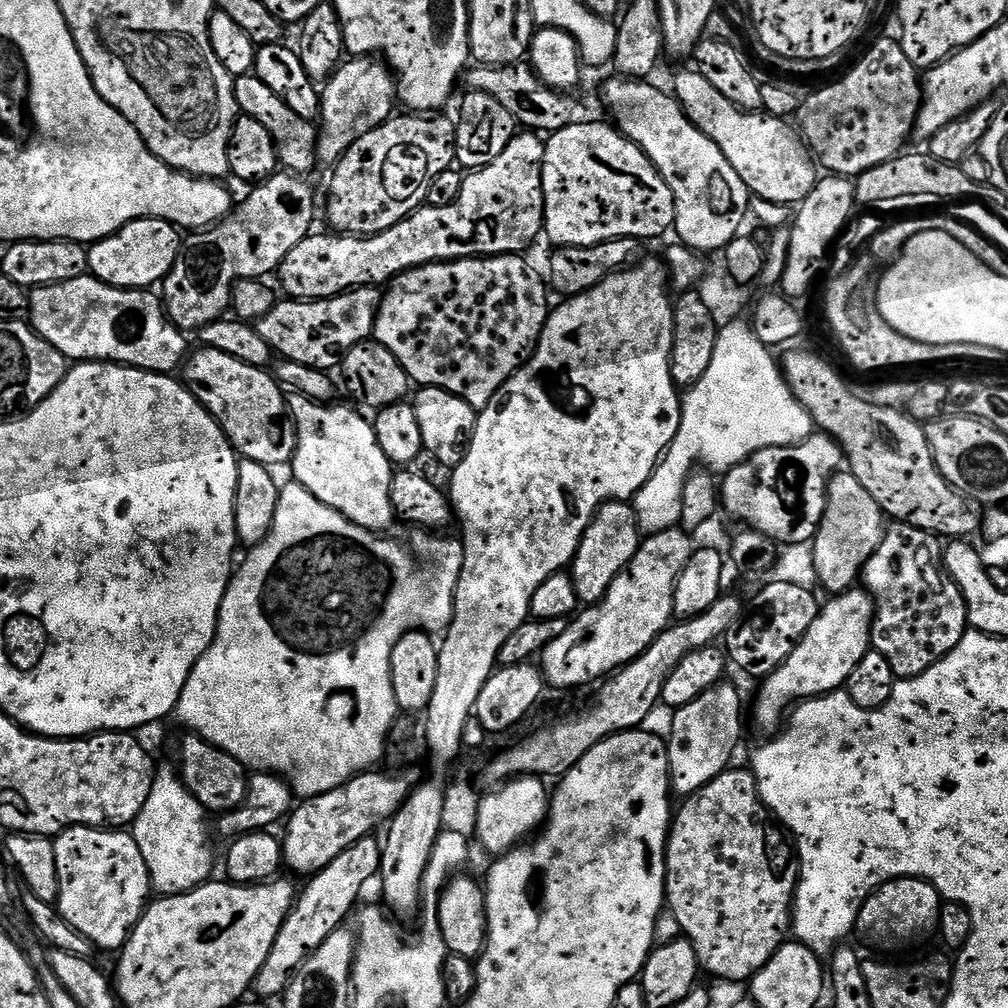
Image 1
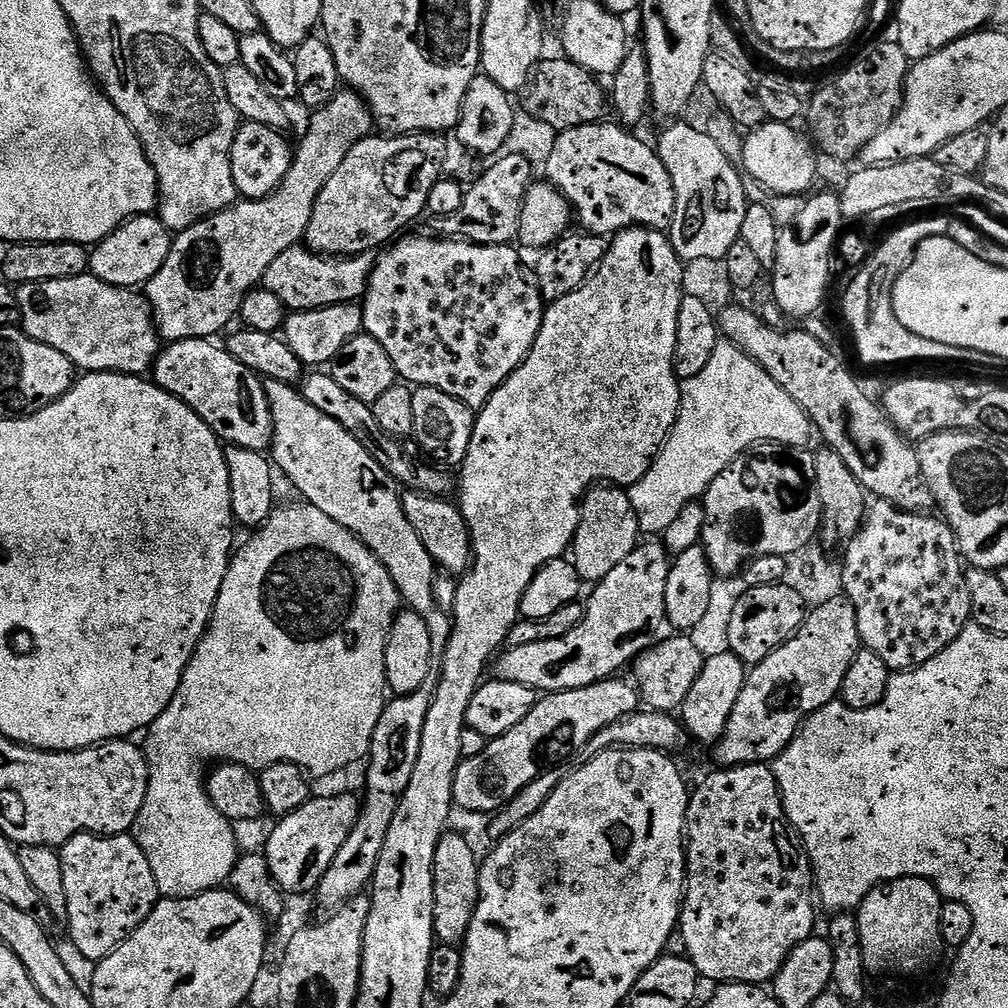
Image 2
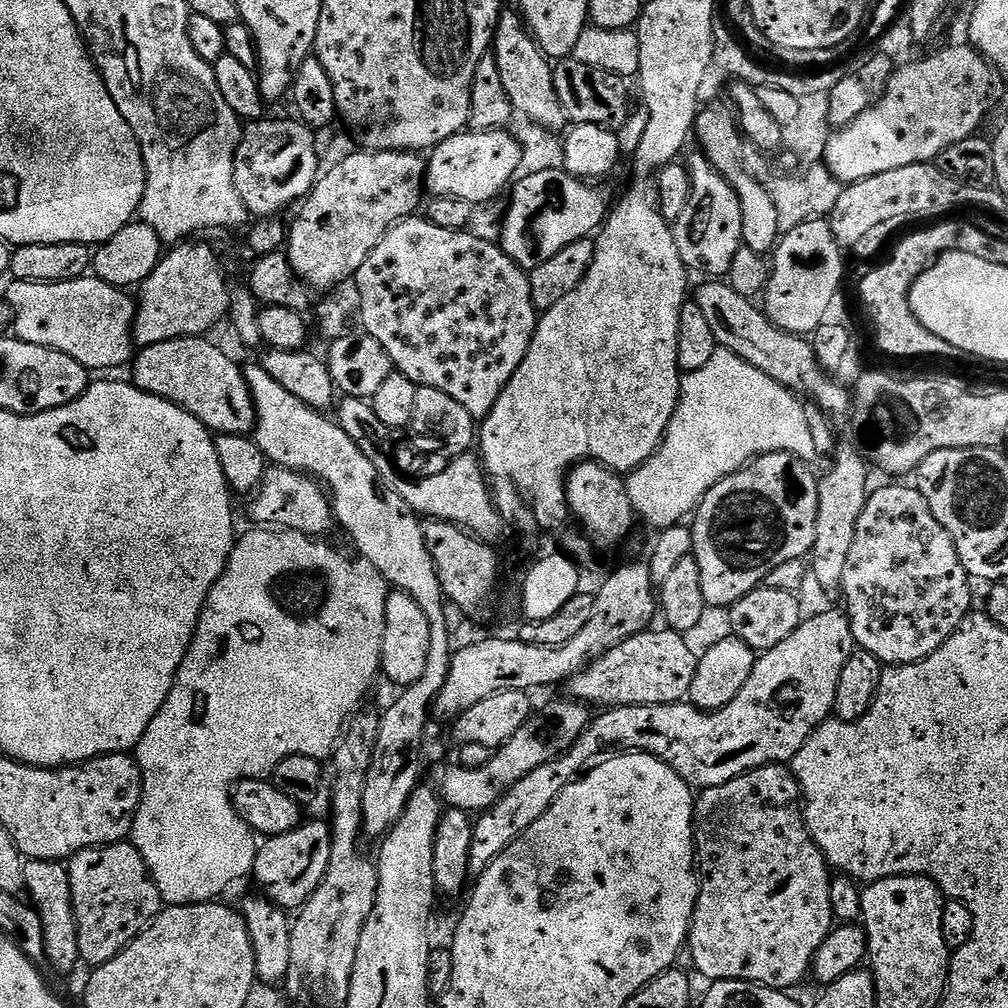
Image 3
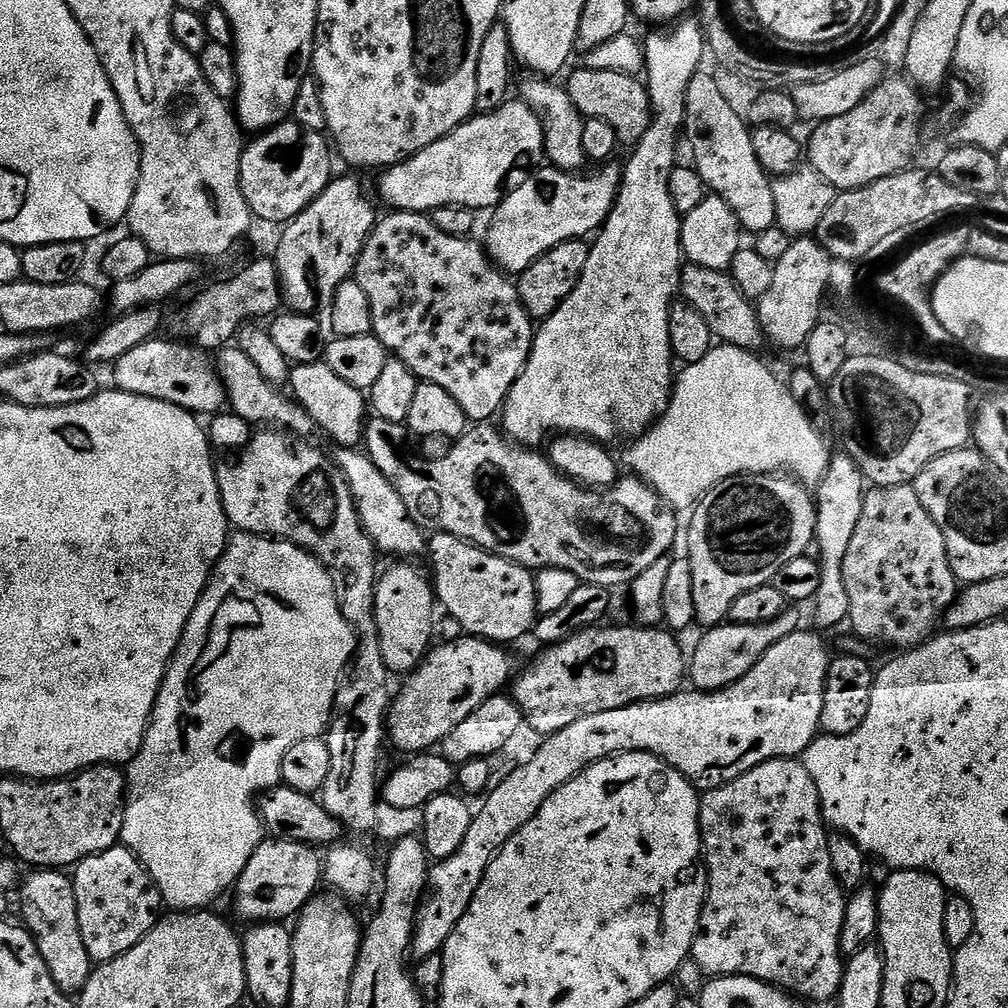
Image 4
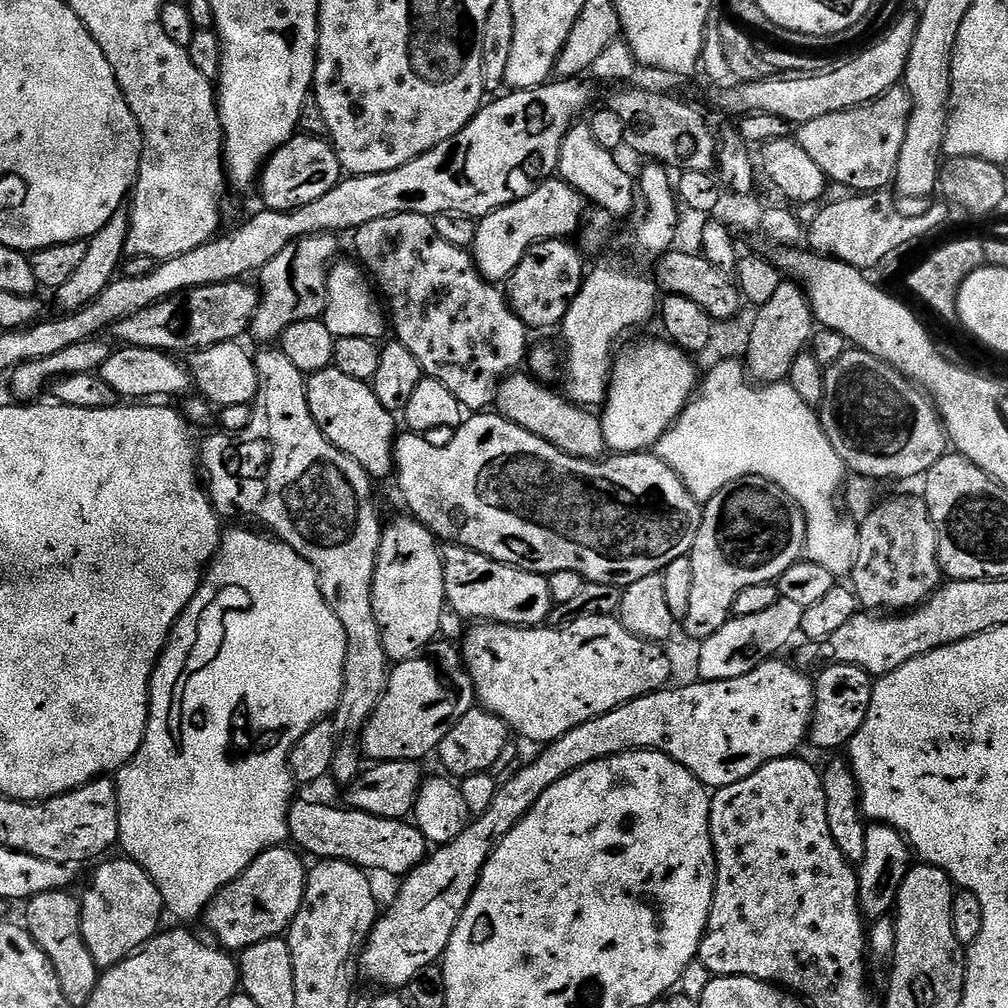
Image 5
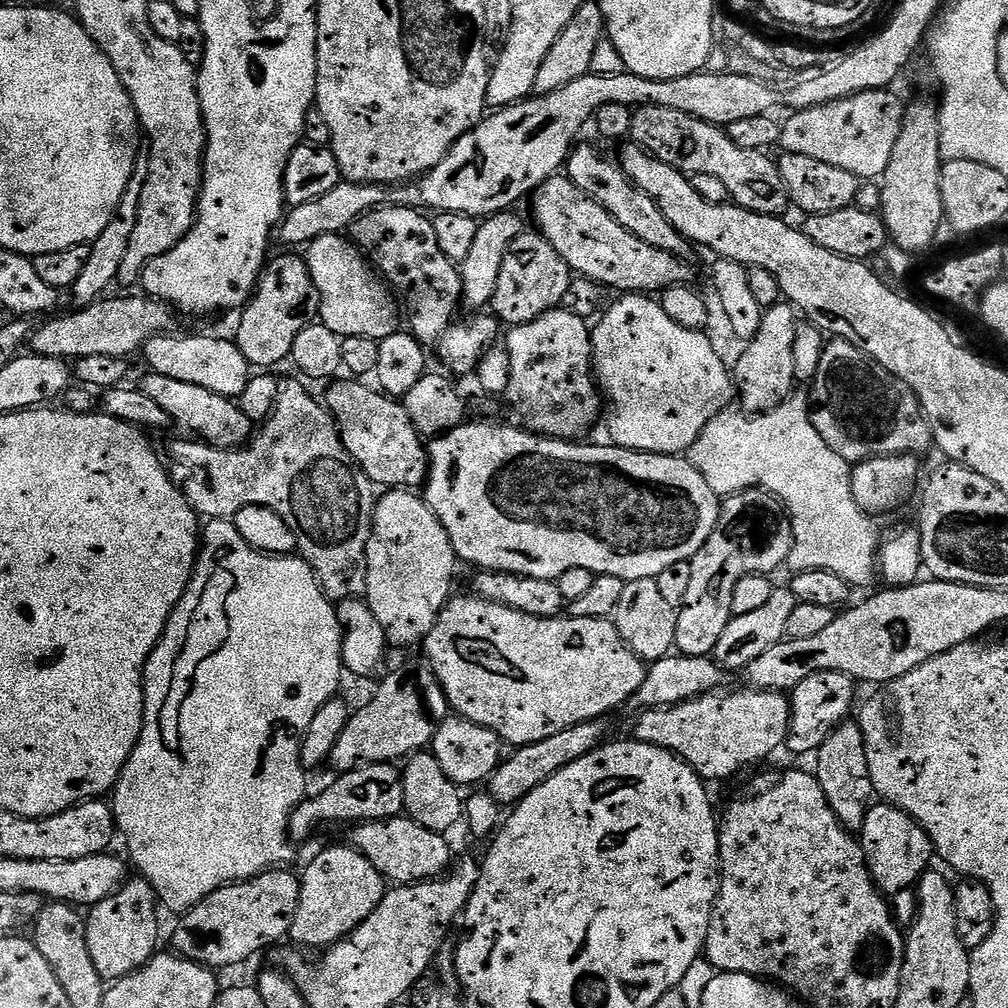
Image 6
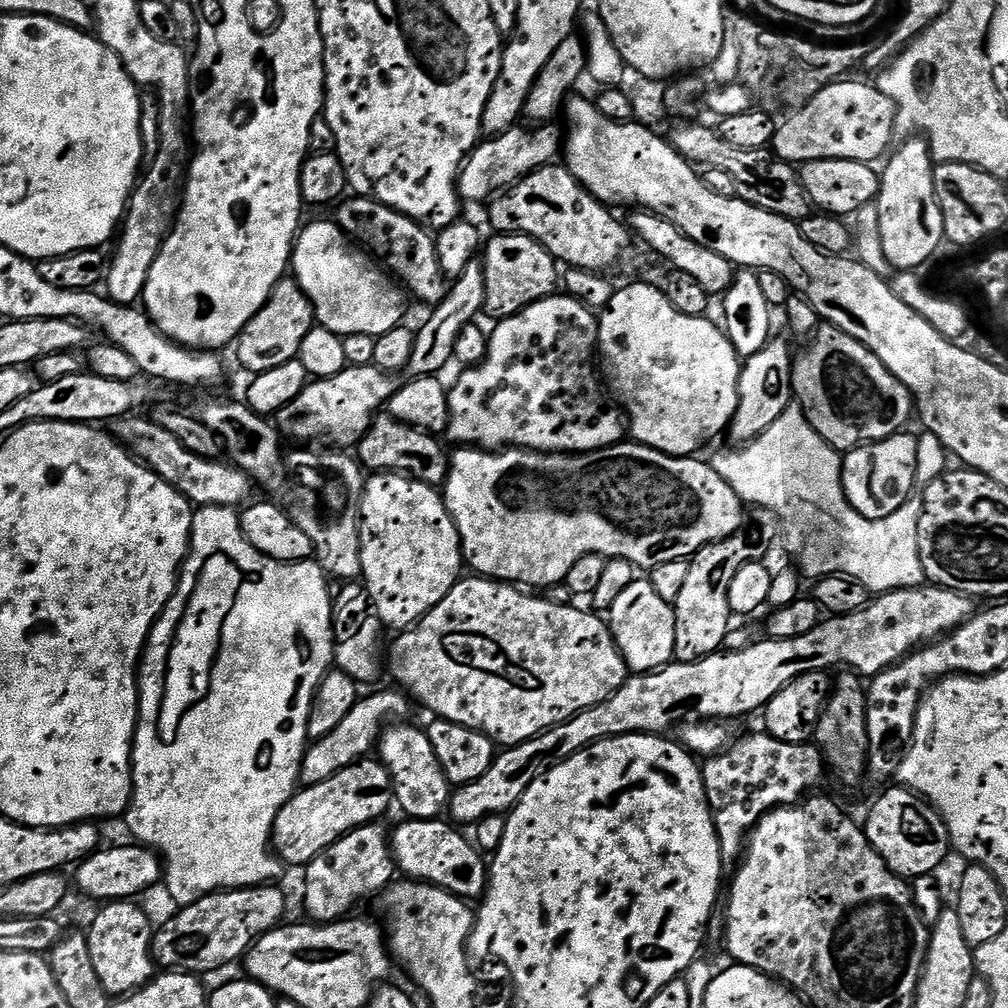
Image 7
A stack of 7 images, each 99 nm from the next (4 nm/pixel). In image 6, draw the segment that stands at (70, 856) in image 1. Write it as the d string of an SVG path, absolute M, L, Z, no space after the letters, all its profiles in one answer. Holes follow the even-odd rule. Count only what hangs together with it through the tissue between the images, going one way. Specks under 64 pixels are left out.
M143 878L125 879L120 888L102 898L97 904L93 904L87 909L84 925L86 926L86 946L90 946L90 959L98 969L98 974L102 974L105 982L115 982L126 978L131 972L137 972L153 956L157 955L158 947L156 943L160 940L160 916L156 913L158 901L156 891L148 885Z

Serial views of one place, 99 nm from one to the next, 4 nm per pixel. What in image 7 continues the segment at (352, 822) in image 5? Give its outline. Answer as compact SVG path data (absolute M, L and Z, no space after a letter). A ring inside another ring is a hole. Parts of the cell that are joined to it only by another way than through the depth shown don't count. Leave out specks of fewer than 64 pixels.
M408 818L403 821L405 824L397 826L396 832L394 828L390 836L390 847L395 867L399 871L401 868L407 879L418 880L421 884L432 884L435 888L444 888L468 902L479 901L488 887L489 865L475 843L469 837L467 840L460 833L463 831L459 827L445 820Z

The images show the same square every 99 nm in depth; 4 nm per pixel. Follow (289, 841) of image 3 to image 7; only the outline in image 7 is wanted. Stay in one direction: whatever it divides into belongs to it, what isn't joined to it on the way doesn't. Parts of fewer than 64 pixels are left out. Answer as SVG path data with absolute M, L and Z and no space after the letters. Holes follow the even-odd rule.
M276 886L212 892L177 912L180 913L166 921L161 932L159 929L153 935L152 959L161 969L189 974L216 972L235 960L237 963L259 936L280 927L285 919L284 896Z

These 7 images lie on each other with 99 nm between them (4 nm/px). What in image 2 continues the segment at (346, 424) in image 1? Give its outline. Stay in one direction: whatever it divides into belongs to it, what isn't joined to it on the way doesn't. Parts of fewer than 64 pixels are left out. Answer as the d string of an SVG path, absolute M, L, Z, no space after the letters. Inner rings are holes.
M264 380L266 398L270 402L270 414L272 415L272 446L270 449L271 459L275 467L284 471L284 476L301 492L307 503L313 504L326 518L334 518L338 526L350 530L370 549L374 555L386 566L394 586L400 592L400 599L411 611L420 615L422 622L430 629L430 646L433 657L443 657L452 633L452 618L447 611L440 609L436 601L436 572L438 565L432 560L430 554L423 545L422 539L418 538L414 527L410 526L406 514L403 512L401 493L396 492L397 485L394 483L388 471L330 414L322 414L318 406L310 406L306 402L303 391L297 390L293 385L277 380Z

